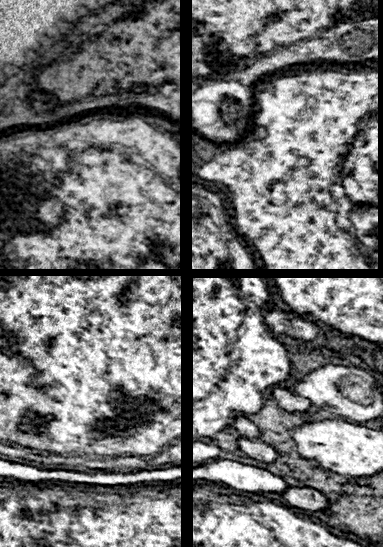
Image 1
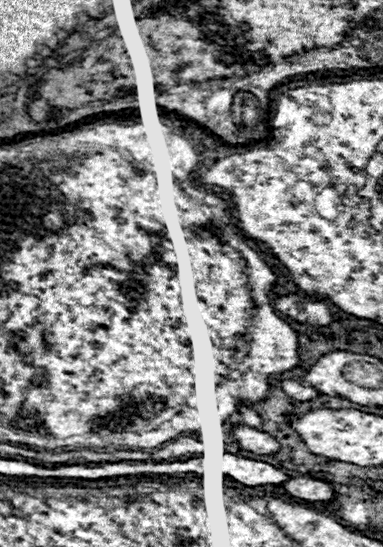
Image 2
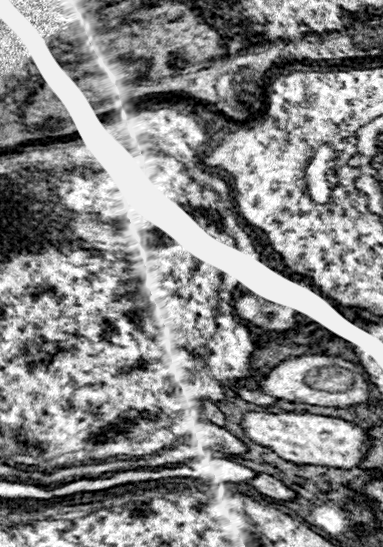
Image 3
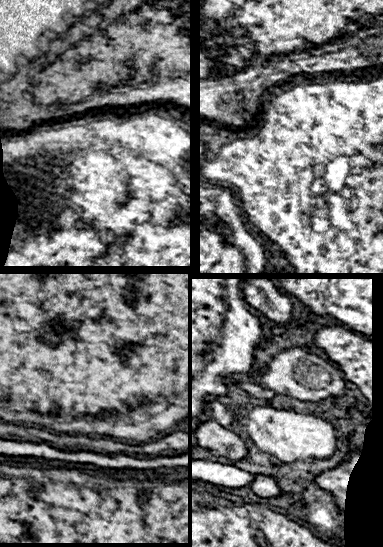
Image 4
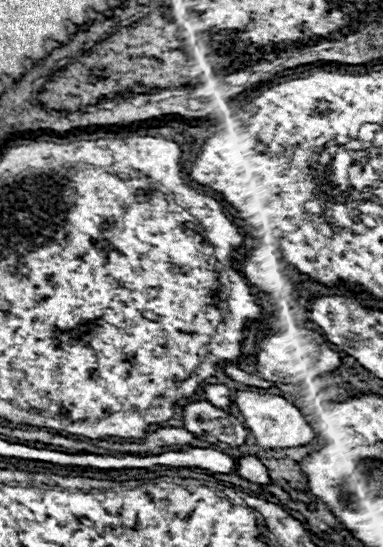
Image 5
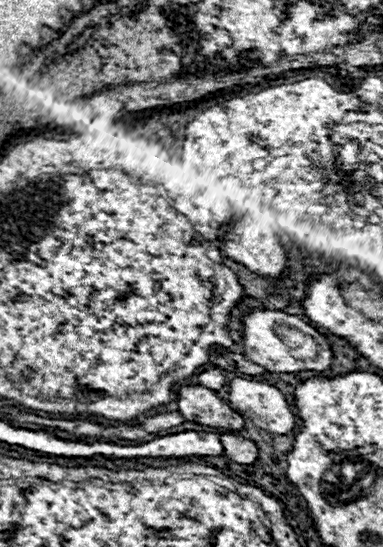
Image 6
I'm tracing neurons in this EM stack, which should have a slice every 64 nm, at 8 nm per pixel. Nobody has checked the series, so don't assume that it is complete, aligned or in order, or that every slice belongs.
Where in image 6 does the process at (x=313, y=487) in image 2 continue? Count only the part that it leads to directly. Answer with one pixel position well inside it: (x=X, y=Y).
(x=239, y=449)

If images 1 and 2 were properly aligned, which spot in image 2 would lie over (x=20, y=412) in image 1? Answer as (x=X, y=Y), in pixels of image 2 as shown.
(x=18, y=412)

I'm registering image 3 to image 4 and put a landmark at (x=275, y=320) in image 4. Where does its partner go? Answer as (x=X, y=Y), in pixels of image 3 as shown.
(x=268, y=323)

